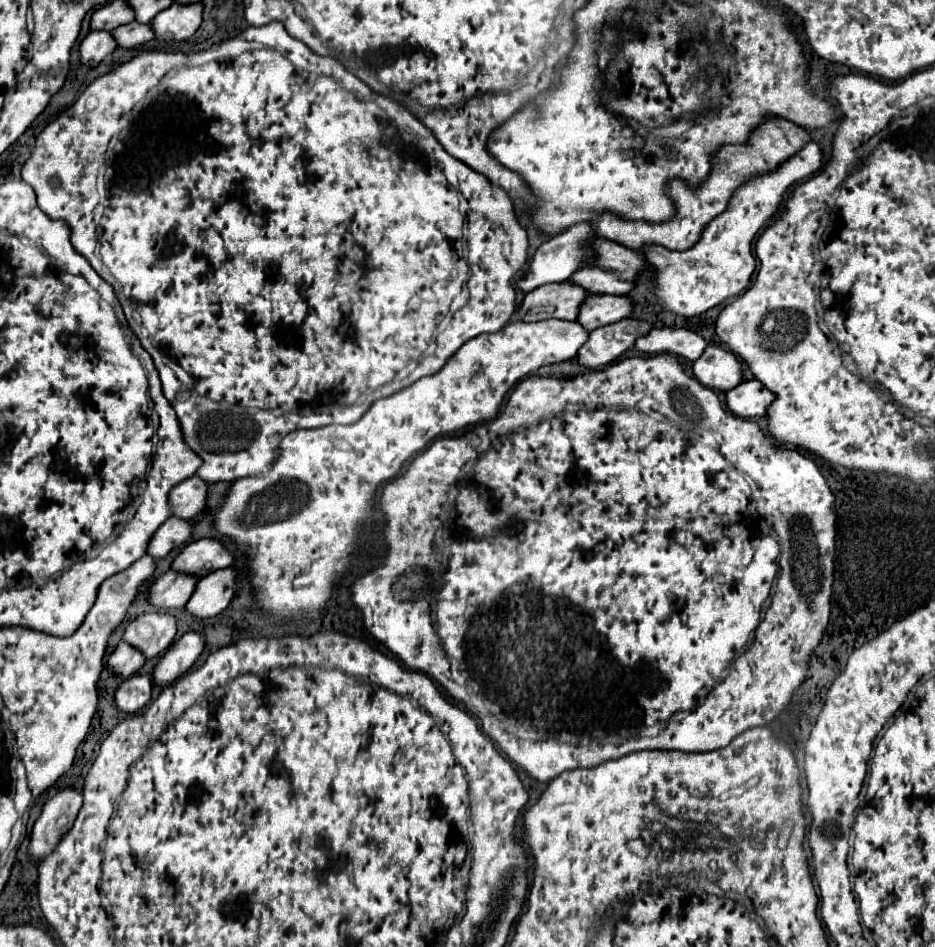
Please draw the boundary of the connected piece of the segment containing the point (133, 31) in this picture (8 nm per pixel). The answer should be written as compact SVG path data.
M133 20L125 26L119 26L117 30L113 30L113 36L115 36L117 44L123 48L133 48L137 44L143 44L143 42L149 42L155 38L151 24L141 26L141 22L137 22L137 20Z

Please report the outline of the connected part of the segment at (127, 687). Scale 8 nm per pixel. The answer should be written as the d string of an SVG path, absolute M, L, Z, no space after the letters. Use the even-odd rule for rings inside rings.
M133 674L125 682L121 682L115 692L117 708L127 714L143 710L149 700L151 700L151 676L147 674Z

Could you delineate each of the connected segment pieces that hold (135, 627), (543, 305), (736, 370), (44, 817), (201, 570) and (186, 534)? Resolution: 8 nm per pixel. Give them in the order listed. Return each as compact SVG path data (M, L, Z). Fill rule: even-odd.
M155 612L137 616L127 624L123 640L139 648L147 658L163 654L177 636L177 618L173 614Z
M571 282L545 284L525 294L519 308L519 318L525 322L547 318L577 320L577 310L585 298L589 298L589 294L585 294L581 286L573 286ZM535 308L539 308L539 312L533 312Z
M707 346L701 358L693 364L693 374L703 386L727 392L743 382L743 364L729 350Z
M69 786L43 804L43 812L31 832L29 854L33 858L41 860L55 848L59 838L69 830L69 826L73 826L81 802L81 792Z
M201 538L187 544L181 554L173 560L175 570L207 576L213 570L227 568L235 564L235 554L223 546L221 540L215 538Z
M171 516L153 534L153 538L149 542L149 548L147 548L147 554L153 556L153 558L157 558L157 560L159 558L165 558L173 548L185 544L191 538L191 530L193 530L193 524L189 520Z

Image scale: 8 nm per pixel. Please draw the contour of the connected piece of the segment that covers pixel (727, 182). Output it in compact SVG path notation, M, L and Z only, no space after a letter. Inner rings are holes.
M771 118L765 124L761 124L749 138L749 144L743 146L723 146L715 156L715 166L709 176L709 180L701 186L701 190L689 190L685 182L675 180L669 184L667 194L677 204L677 216L671 222L663 224L649 224L649 222L631 222L631 220L619 220L613 214L601 214L591 224L597 236L619 242L627 248L643 248L647 244L659 244L667 250L685 250L695 246L699 242L705 226L723 214L723 210L729 206L731 196L739 186L749 182L751 178L763 176L767 172L777 170L787 158L791 158L795 152L799 152L807 142L811 142L811 136L795 126L793 122Z

